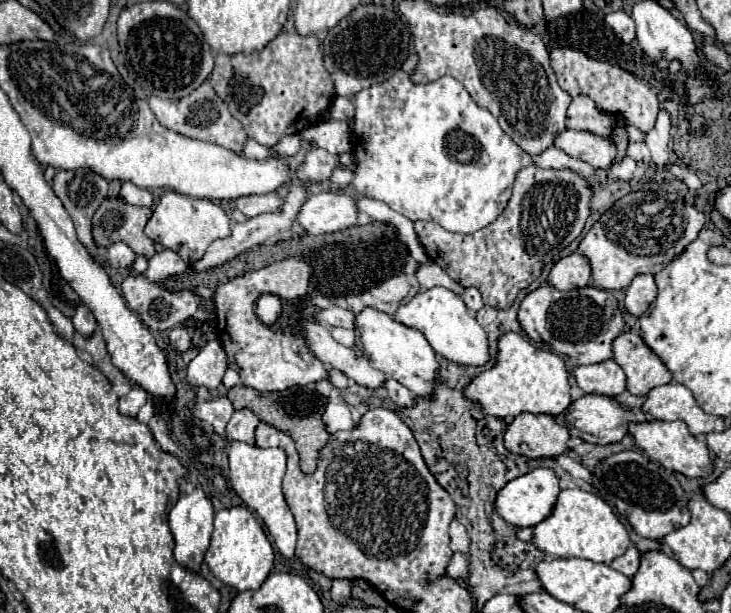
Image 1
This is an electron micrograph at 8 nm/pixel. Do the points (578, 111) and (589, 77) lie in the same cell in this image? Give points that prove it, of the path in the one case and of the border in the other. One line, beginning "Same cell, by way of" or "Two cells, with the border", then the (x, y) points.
Two cells, with the border (572, 99), (582, 95), (588, 96), (596, 104), (596, 107), (600, 109), (601, 112), (609, 113), (611, 116), (617, 117)

